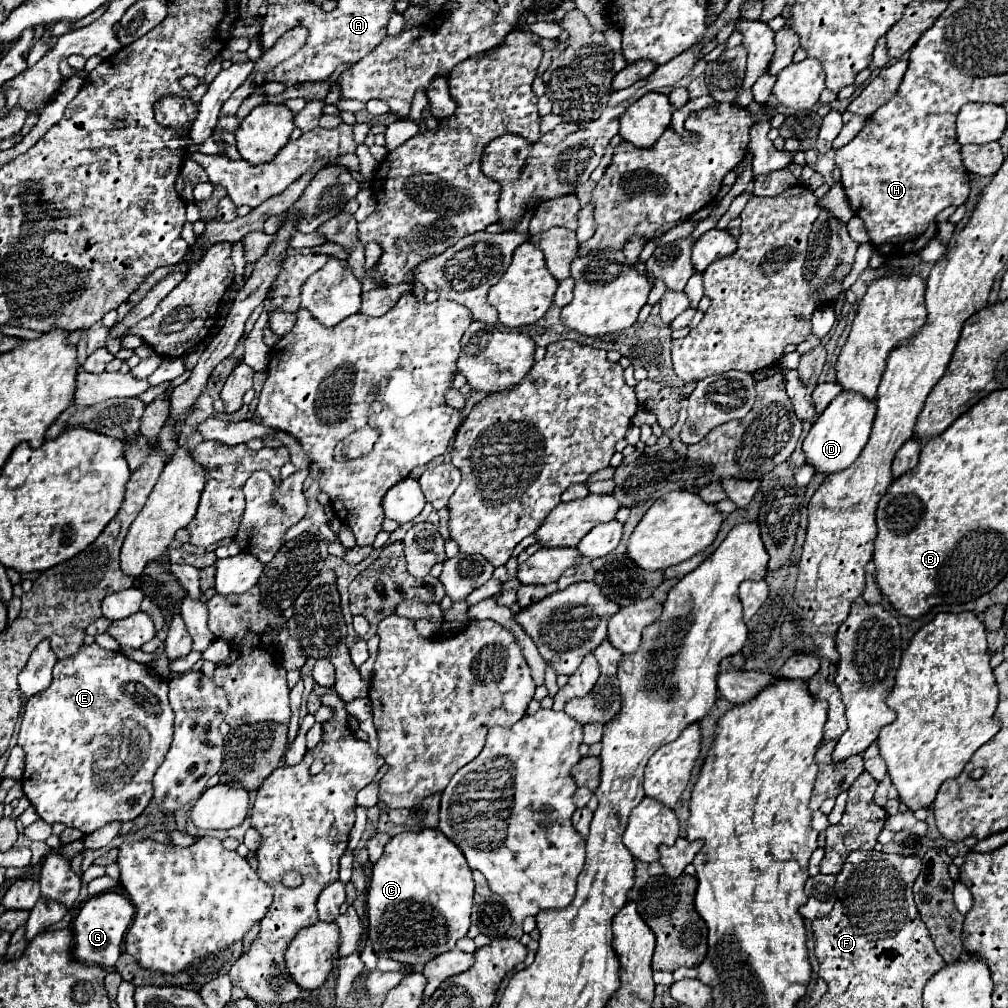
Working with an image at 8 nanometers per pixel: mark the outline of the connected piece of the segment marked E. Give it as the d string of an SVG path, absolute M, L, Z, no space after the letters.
M97 644L81 646L73 656L57 660L51 686L25 706L19 730L19 746L27 754L23 792L45 822L61 822L83 834L115 820L129 822L147 808L153 796L153 774L163 764L171 738L173 710L167 702L167 682L151 666L139 664L119 650L103 650Z

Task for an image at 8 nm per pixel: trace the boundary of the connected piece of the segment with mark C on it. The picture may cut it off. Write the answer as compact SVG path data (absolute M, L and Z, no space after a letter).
M421 830L393 836L373 866L367 894L369 940L375 954L413 966L453 950L471 926L473 892L473 874L463 852L443 832Z

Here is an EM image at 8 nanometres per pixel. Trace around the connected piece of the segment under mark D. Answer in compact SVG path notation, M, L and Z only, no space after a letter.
M841 392L819 416L819 420L813 424L803 442L803 452L807 456L807 462L813 464L819 474L825 476L841 472L847 466L851 466L869 440L875 412L877 412L875 400L869 400L859 392Z

